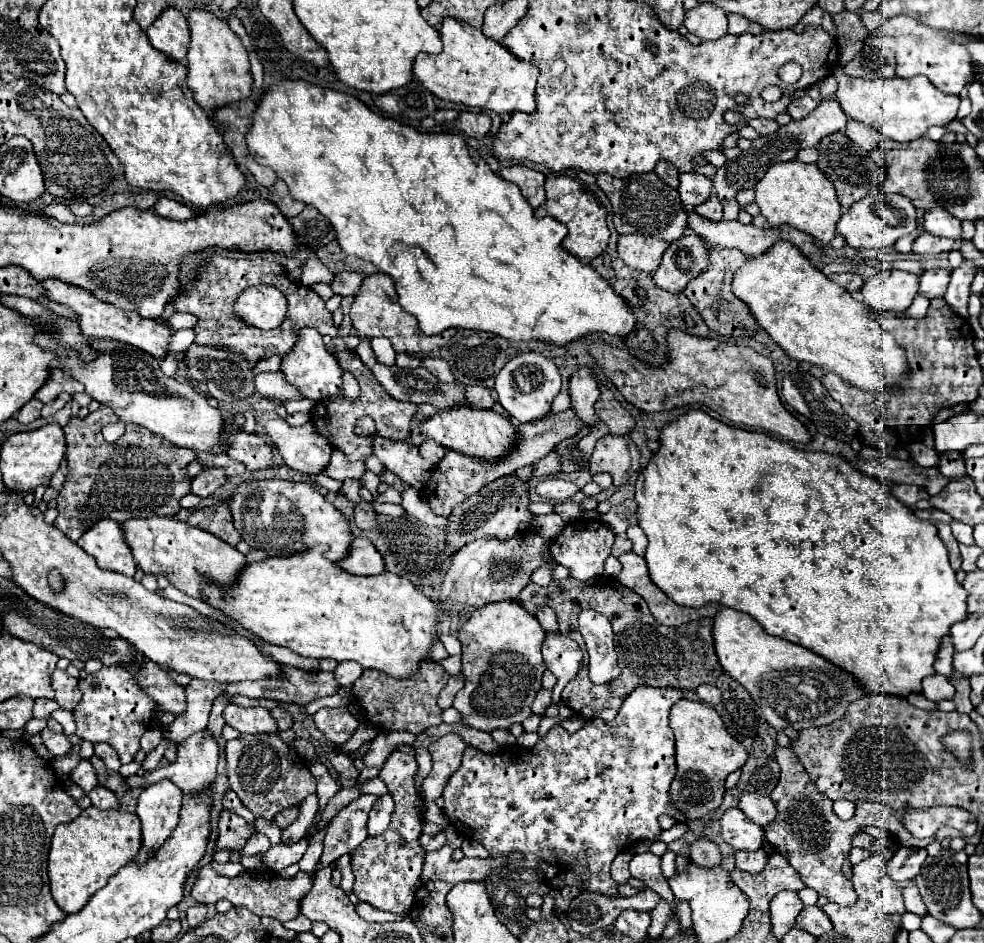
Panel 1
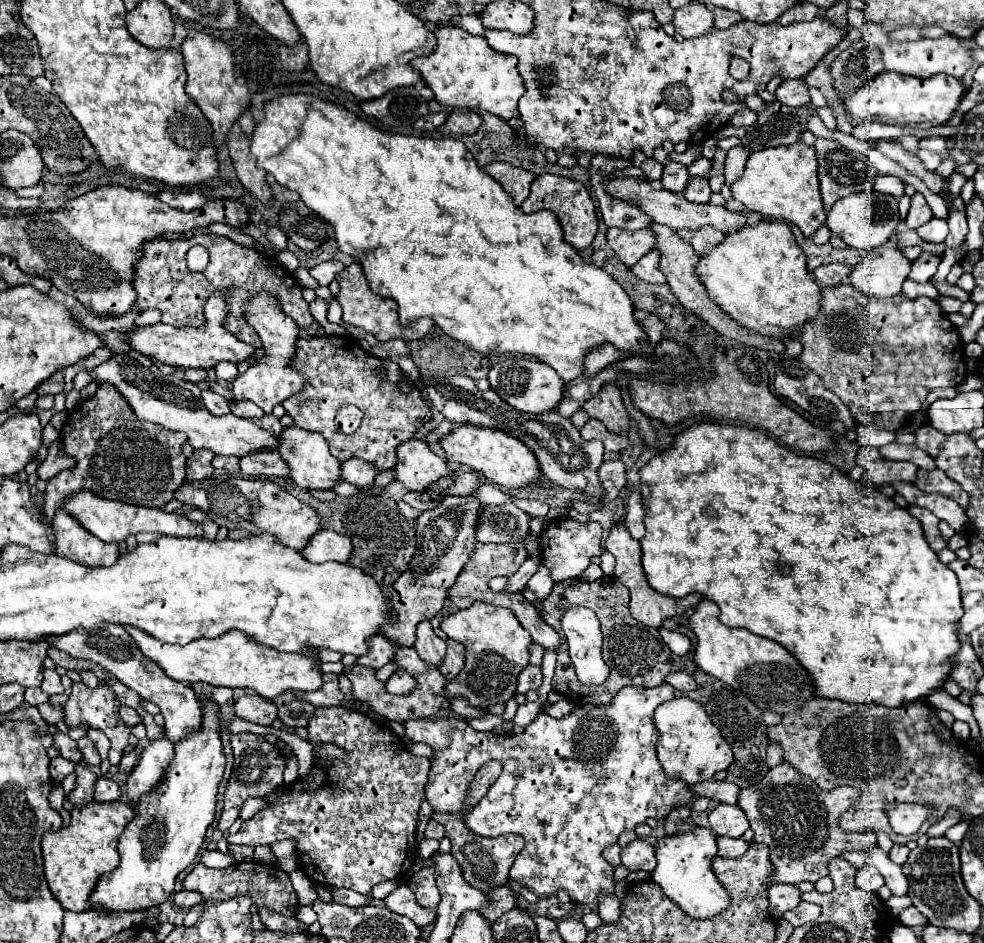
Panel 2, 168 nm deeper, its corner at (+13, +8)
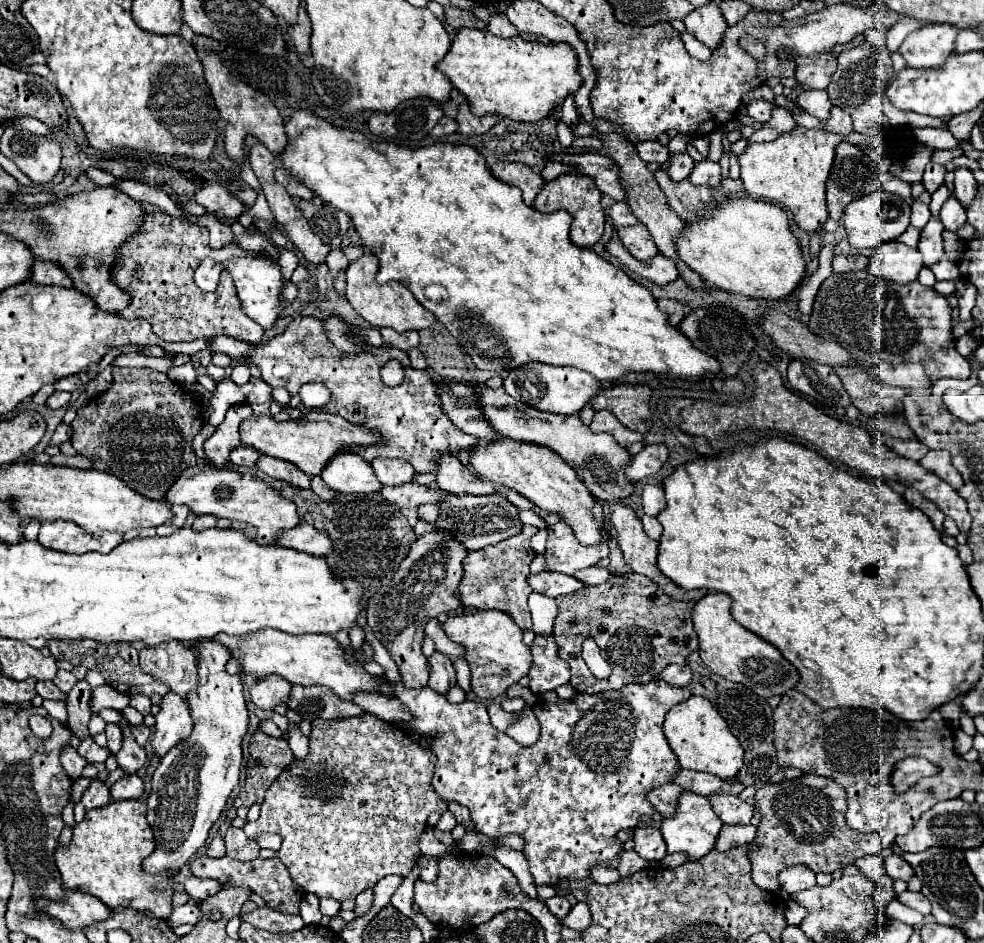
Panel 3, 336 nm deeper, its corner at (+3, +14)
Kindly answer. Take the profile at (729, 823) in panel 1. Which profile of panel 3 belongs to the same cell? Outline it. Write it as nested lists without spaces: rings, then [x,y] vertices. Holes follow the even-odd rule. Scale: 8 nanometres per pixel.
[[[714,795],[710,797],[714,813],[726,825],[748,825],[754,813],[754,807],[734,795]]]

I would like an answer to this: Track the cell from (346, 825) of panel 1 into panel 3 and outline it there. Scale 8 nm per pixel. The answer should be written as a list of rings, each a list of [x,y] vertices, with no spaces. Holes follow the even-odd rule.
[[[206,855],[196,857],[192,861],[192,875],[200,877],[200,879],[216,879],[218,883],[222,883],[224,887],[248,887],[254,893],[258,893],[268,907],[272,909],[280,909],[282,913],[292,913],[296,915],[300,911],[300,901],[304,897],[304,891],[298,889],[286,869],[284,863],[280,863],[276,857],[274,859],[254,859],[254,861],[238,861],[232,857],[220,857],[220,859],[210,859]]]

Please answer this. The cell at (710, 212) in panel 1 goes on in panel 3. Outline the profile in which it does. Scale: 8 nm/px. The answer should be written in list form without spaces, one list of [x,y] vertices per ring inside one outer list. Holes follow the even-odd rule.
[[[704,159],[700,163],[694,165],[694,171],[688,177],[694,185],[706,185],[706,187],[718,187],[722,183],[722,175],[720,175],[720,165]]]

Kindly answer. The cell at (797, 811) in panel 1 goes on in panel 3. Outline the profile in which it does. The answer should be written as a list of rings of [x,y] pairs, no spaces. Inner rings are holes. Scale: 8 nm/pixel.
[[[804,773],[796,779],[766,783],[754,795],[762,813],[756,843],[760,851],[752,857],[752,879],[766,891],[776,891],[778,875],[796,865],[806,865],[814,873],[834,873],[864,855],[878,855],[890,848],[896,836],[878,833],[856,833],[844,821],[846,791],[828,777]]]

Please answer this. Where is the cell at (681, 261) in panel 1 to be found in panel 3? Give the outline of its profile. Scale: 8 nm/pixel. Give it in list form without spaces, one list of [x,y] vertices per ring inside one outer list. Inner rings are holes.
[[[616,233],[612,237],[612,241],[608,243],[608,251],[616,259],[620,259],[622,265],[626,265],[628,269],[632,269],[636,275],[640,275],[644,279],[650,279],[650,281],[654,281],[658,285],[666,285],[666,283],[672,283],[674,279],[678,279],[678,269],[676,269],[676,265],[674,265],[672,259],[668,259],[668,257],[664,257],[664,255],[658,253],[656,257],[652,257],[648,261],[638,261],[638,259],[634,259],[624,249],[624,245],[616,237]]]

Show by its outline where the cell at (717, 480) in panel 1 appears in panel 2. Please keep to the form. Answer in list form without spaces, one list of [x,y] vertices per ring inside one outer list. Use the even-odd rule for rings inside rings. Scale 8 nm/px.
[[[698,423],[682,431],[668,451],[662,451],[640,469],[640,479],[650,489],[650,497],[644,503],[648,511],[644,519],[646,535],[642,539],[642,565],[648,583],[658,593],[670,597],[702,593],[720,607],[720,621],[724,625],[748,629],[754,635],[774,639],[796,657],[808,675],[812,675],[816,697],[858,705],[878,703],[886,707],[902,707],[902,703],[914,703],[916,699],[928,697],[930,693],[942,689],[944,681],[954,669],[954,655],[958,653],[960,645],[958,619],[964,611],[960,603],[958,579],[954,571],[950,571],[930,549],[918,519],[914,519],[906,509],[898,507],[890,497],[866,487],[860,481],[852,481],[830,463],[798,455],[758,429],[718,423]]]

